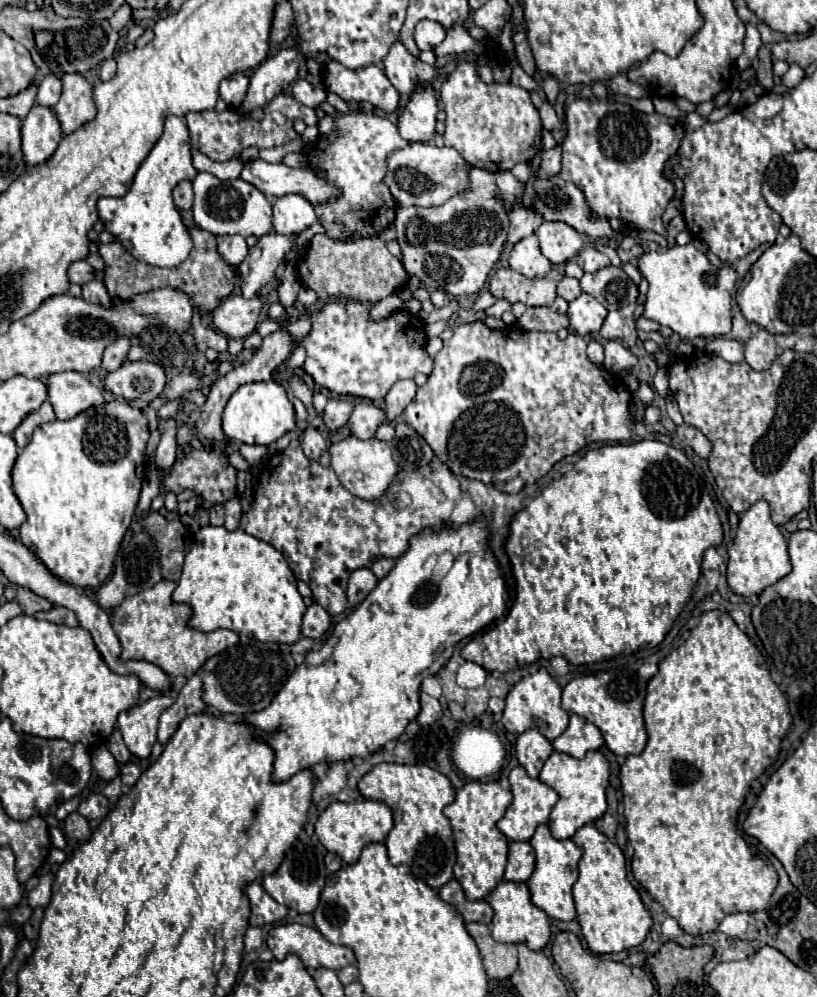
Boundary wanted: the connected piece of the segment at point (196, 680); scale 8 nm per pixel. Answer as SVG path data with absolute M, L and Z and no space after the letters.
M194 674L186 686L178 692L176 702L162 712L160 716L160 726L158 726L158 742L166 744L170 736L176 732L178 724L190 716L190 714L200 714L206 710L206 704L202 700L202 682L200 676Z

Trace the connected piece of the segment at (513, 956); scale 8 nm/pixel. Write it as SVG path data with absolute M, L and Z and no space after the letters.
M472 922L472 924L466 924L466 930L470 932L470 936L476 940L480 948L488 978L496 978L496 980L510 978L518 970L516 944L496 942L486 924Z

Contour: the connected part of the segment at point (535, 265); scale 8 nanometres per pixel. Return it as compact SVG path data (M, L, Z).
M534 234L514 244L508 262L512 270L524 274L526 278L544 278L552 268L550 260L540 252L538 238Z

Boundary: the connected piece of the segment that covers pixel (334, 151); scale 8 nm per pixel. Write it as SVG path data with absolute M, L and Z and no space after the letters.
M366 112L338 116L336 128L338 136L318 136L314 144L306 146L310 168L342 190L340 200L330 200L324 206L316 206L316 216L326 226L326 234L334 240L376 236L394 220L396 204L382 180L386 174L386 156L398 148L404 148L404 138L388 118Z

